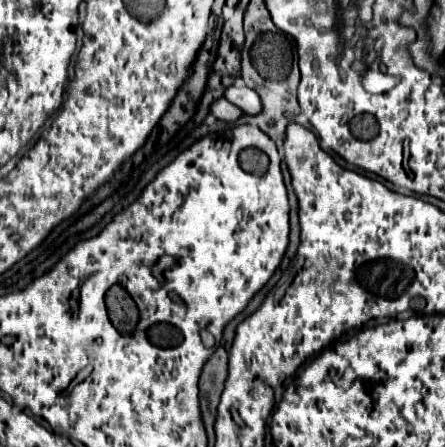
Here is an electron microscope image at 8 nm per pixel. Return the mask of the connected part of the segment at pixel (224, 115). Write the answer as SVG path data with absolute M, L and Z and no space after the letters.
M226 99L214 101L214 105L212 105L210 111L212 111L214 117L218 117L220 121L226 121L226 123L236 123L236 121L244 115L240 109L236 109L236 105L232 105L232 103L226 101Z

